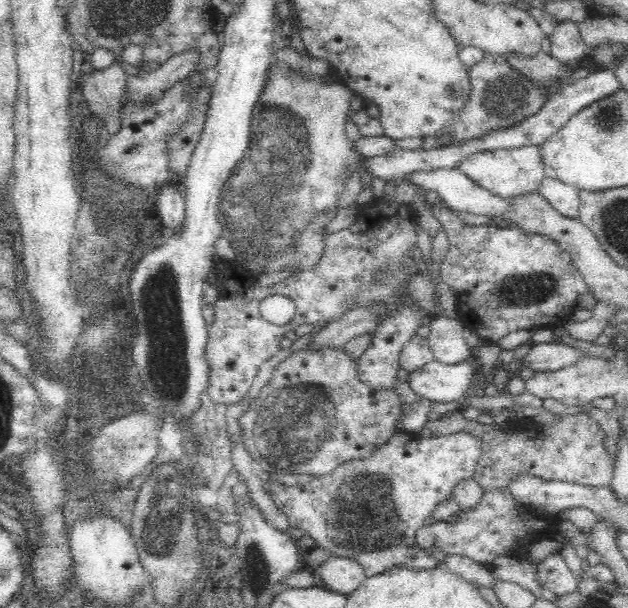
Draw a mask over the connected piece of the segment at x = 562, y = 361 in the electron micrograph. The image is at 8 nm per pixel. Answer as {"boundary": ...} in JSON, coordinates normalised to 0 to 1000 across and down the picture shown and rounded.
{"boundary":[[[896,564],[849,566],[841,582],[831,590],[826,607],[844,605],[855,612],[884,612],[914,602],[927,587],[936,586],[919,572],[909,572]]]}

